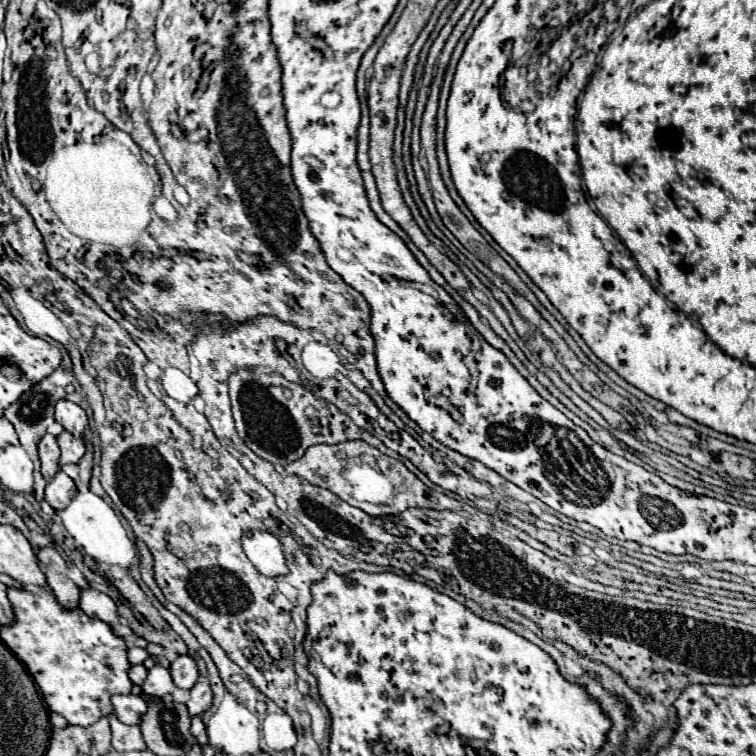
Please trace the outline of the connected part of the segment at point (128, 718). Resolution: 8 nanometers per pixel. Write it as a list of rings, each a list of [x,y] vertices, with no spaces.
[[[114,695],[112,705],[118,721],[126,725],[138,725],[146,711],[146,701],[136,695]]]

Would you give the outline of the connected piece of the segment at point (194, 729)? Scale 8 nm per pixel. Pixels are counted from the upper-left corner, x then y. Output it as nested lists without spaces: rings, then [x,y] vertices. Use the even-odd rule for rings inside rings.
[[[194,715],[190,717],[190,733],[196,737],[198,743],[208,743],[208,737],[206,737],[206,729],[204,729],[204,723],[202,723],[202,715]]]

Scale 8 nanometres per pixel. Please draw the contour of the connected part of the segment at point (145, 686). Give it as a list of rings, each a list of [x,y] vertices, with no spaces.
[[[156,665],[148,671],[148,677],[142,683],[142,691],[146,695],[154,695],[154,697],[164,697],[168,693],[172,693],[176,689],[176,685],[172,683],[170,671],[164,669],[162,665]]]

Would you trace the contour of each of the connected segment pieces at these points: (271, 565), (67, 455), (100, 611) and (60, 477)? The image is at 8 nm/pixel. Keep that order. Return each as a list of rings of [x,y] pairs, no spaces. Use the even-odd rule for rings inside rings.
[[[260,529],[250,531],[248,535],[242,537],[242,549],[262,575],[276,577],[276,575],[288,573],[288,567],[282,555],[282,545],[272,533],[260,531]]]
[[[62,431],[58,435],[58,447],[62,451],[60,457],[60,465],[70,465],[70,463],[78,463],[84,455],[84,441],[70,435],[68,431]]]
[[[92,587],[80,589],[80,603],[78,603],[78,607],[88,617],[100,619],[100,621],[112,625],[112,629],[116,631],[116,635],[124,635],[124,639],[128,639],[132,635],[130,627],[120,623],[120,617],[116,613],[116,605],[114,605],[114,601],[108,595],[104,595],[104,593],[100,593],[100,591],[92,589]]]
[[[58,471],[58,473],[54,475],[54,479],[46,485],[46,501],[48,501],[56,511],[64,509],[64,507],[70,503],[70,499],[72,499],[74,493],[76,493],[74,481],[72,481],[64,471]]]

